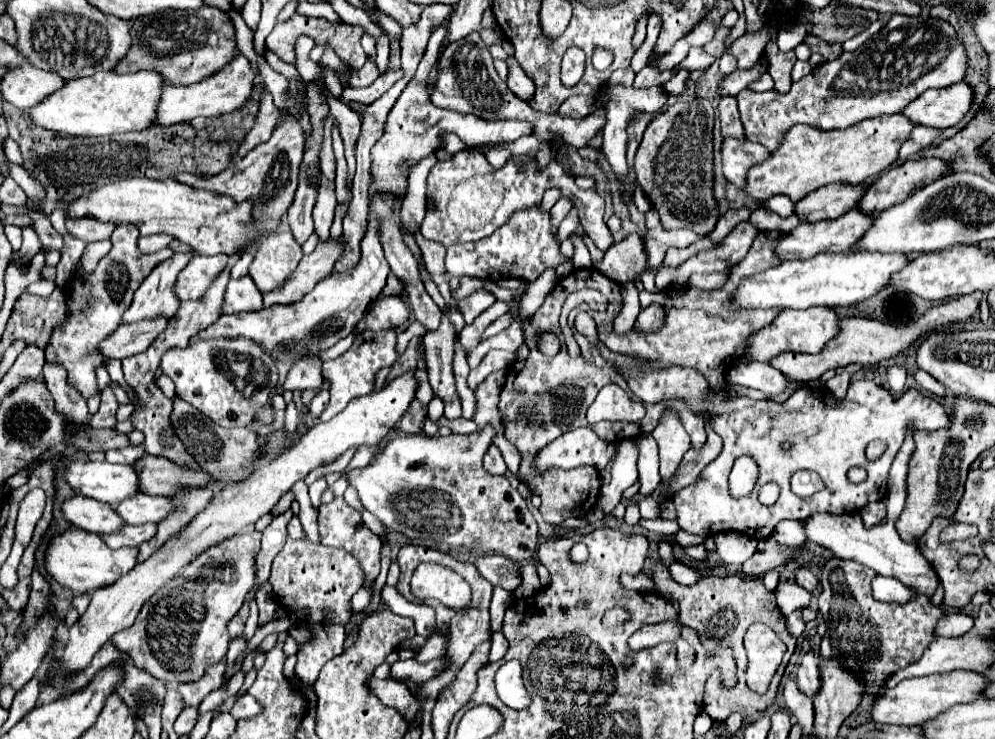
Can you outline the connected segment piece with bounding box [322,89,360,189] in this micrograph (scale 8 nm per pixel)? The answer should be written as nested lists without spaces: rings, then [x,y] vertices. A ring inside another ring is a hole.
[[[322,89],[322,95],[328,103],[330,113],[334,115],[338,127],[340,127],[340,137],[344,141],[344,154],[348,167],[347,185],[351,189],[352,180],[356,169],[355,146],[358,133],[360,133],[360,119],[356,111],[350,109],[350,105],[334,99],[326,89]]]

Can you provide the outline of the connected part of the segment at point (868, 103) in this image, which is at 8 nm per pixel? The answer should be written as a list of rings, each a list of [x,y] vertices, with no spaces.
[[[892,15],[890,21],[868,39],[868,43],[852,53],[842,53],[836,61],[826,61],[820,67],[814,67],[804,79],[792,83],[788,95],[776,95],[776,91],[752,93],[742,89],[736,99],[740,105],[744,135],[772,151],[772,147],[780,143],[780,135],[792,125],[804,123],[830,131],[884,113],[900,113],[902,107],[926,89],[942,89],[960,83],[966,69],[966,51],[958,43],[952,25],[924,15]]]

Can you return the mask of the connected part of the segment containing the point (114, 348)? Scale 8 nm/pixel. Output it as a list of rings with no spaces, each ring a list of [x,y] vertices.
[[[156,319],[156,323],[132,323],[120,325],[112,335],[108,335],[96,349],[104,359],[126,359],[130,355],[142,353],[150,343],[164,331],[170,319]]]

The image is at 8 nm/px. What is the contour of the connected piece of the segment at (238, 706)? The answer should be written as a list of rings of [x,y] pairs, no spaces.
[[[246,695],[246,697],[240,697],[240,699],[234,703],[230,715],[232,715],[234,719],[248,719],[261,713],[261,711],[262,706],[256,702],[256,699],[254,699],[252,695]]]

